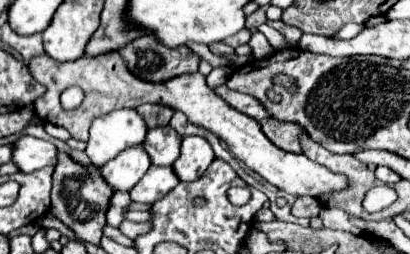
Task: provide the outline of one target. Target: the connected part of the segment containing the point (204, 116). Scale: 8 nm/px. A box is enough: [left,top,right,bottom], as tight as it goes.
[28,51,350,199]

